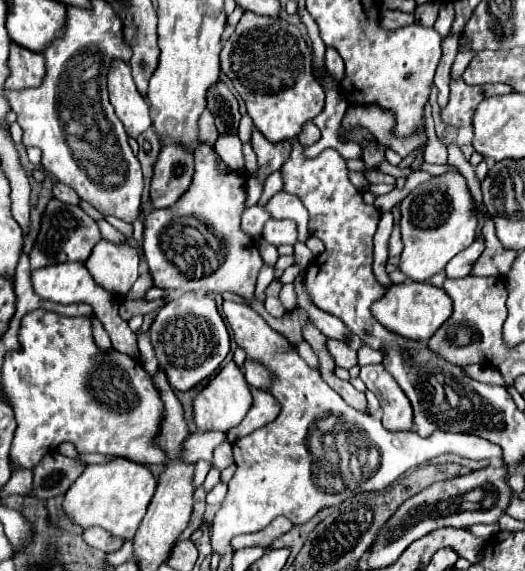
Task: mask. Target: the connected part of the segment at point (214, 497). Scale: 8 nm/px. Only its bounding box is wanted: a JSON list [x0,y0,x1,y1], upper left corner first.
[204,483,227,527]

